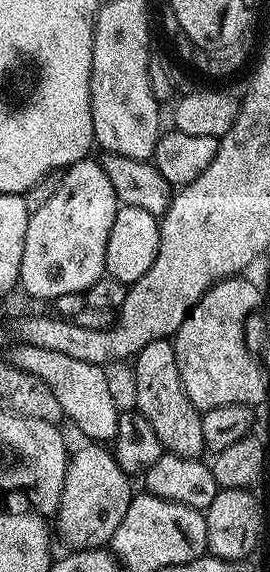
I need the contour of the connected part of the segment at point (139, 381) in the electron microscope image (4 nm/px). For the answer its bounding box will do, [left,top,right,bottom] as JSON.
[132,339,206,458]

